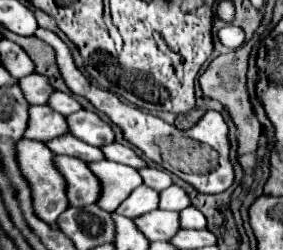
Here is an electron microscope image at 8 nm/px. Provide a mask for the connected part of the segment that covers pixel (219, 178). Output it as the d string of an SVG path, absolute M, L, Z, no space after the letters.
M37 29L35 35L55 49L55 53L57 53L57 65L59 65L63 77L65 77L67 87L73 93L83 95L85 99L89 99L101 113L105 113L115 125L119 125L123 129L125 139L133 147L141 149L147 159L151 159L153 163L161 165L169 173L175 173L177 177L185 179L199 193L223 193L225 189L229 189L235 183L235 169L233 169L233 163L229 159L229 149L231 149L231 143L229 143L229 125L225 123L223 113L219 113L219 111L207 111L205 117L195 127L191 127L189 131L179 131L173 125L165 123L163 119L159 119L159 117L155 117L151 113L145 113L145 111L141 111L141 109L137 109L133 105L123 103L111 91L105 91L105 89L99 89L99 87L91 85L91 81L87 79L87 75L75 65L73 53L71 53L69 45L61 37L57 37L53 31L49 31L49 29Z

